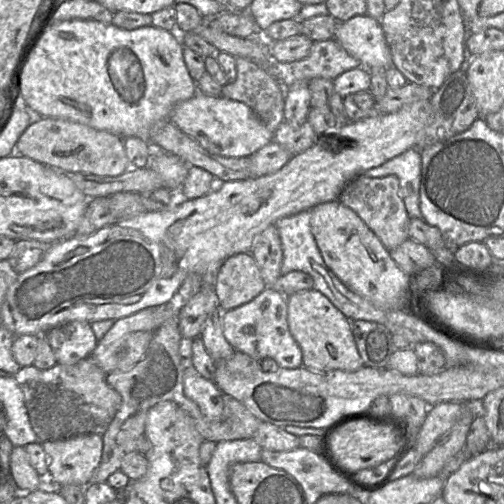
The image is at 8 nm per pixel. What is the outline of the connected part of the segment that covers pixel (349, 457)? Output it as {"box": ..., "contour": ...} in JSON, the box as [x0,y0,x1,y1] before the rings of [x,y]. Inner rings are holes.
{"box":[327,420,399,475],"contour":[[[366,420],[348,422],[337,428],[329,437],[327,452],[341,471],[356,475],[358,470],[385,462],[396,453],[399,437],[392,426],[379,426]]]}

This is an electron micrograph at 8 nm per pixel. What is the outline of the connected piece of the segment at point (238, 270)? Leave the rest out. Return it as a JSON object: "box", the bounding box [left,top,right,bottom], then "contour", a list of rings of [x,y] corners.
{"box":[214,253,265,311],"contour":[[[239,253],[222,262],[214,281],[218,308],[222,311],[250,302],[265,289],[259,268],[250,253]]]}

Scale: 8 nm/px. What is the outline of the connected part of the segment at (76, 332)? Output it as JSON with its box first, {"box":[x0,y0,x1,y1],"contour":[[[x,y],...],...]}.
{"box":[43,321,98,365],"contour":[[[72,321],[51,328],[43,335],[48,341],[58,364],[74,365],[93,353],[98,340],[91,324]]]}

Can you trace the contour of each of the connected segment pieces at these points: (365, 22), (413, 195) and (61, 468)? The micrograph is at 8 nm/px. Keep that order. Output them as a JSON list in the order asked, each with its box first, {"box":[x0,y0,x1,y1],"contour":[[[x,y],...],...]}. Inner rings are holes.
[{"box":[334,14,393,69],"contour":[[[368,14],[338,22],[334,39],[366,69],[393,66],[380,20]]]},{"box":[364,148,422,219],"contour":[[[410,148],[382,165],[367,170],[364,175],[370,178],[396,176],[399,180],[399,195],[410,219],[422,218],[419,206],[421,156],[418,149]]]},{"box":[42,434,103,487],"contour":[[[87,434],[57,441],[46,441],[42,444],[47,455],[48,473],[57,486],[78,485],[86,487],[98,467],[103,449],[103,439],[98,434]]]}]

